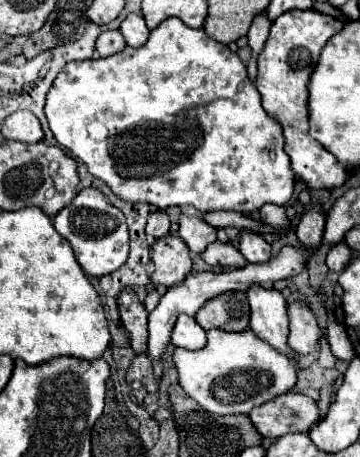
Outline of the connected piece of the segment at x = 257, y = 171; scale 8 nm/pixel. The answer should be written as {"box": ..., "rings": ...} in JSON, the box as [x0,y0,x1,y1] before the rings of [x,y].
{"box":[45,18,295,214],"rings":[[[169,18],[157,26],[149,34],[149,40],[139,46],[139,48],[129,48],[107,56],[107,58],[93,58],[93,60],[83,60],[83,62],[69,62],[61,70],[61,74],[55,78],[47,100],[45,100],[45,116],[49,122],[49,128],[55,136],[55,140],[67,148],[75,158],[83,160],[87,170],[105,182],[113,194],[127,202],[145,202],[151,204],[159,210],[165,210],[169,206],[181,206],[189,204],[199,212],[211,212],[211,210],[233,210],[241,214],[253,214],[257,212],[263,204],[287,204],[291,194],[293,194],[293,182],[295,182],[295,172],[291,170],[289,156],[283,150],[283,134],[281,126],[277,120],[273,120],[261,106],[261,96],[257,88],[249,82],[247,68],[241,64],[235,52],[231,52],[225,44],[215,42],[209,38],[203,30],[193,30],[185,26],[179,18]]]}

